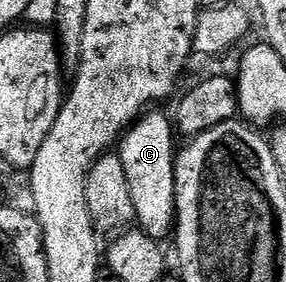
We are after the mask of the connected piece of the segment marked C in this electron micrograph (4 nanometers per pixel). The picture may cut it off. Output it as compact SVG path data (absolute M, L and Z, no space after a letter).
M150 110L138 117L129 128L126 135L122 137L117 145L116 154L120 162L124 162L124 174L128 174L128 191L132 193L132 206L136 217L136 224L152 239L162 242L165 236L175 231L176 228L176 197L174 194L174 158L176 155L176 144L174 148L174 136L176 128L169 115L162 112Z

